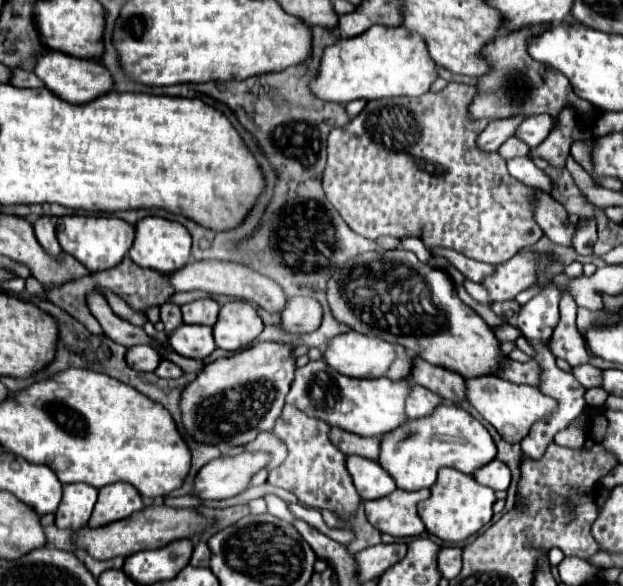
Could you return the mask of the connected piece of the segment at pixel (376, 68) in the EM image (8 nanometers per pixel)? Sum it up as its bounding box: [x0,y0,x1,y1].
[309,26,437,106]

